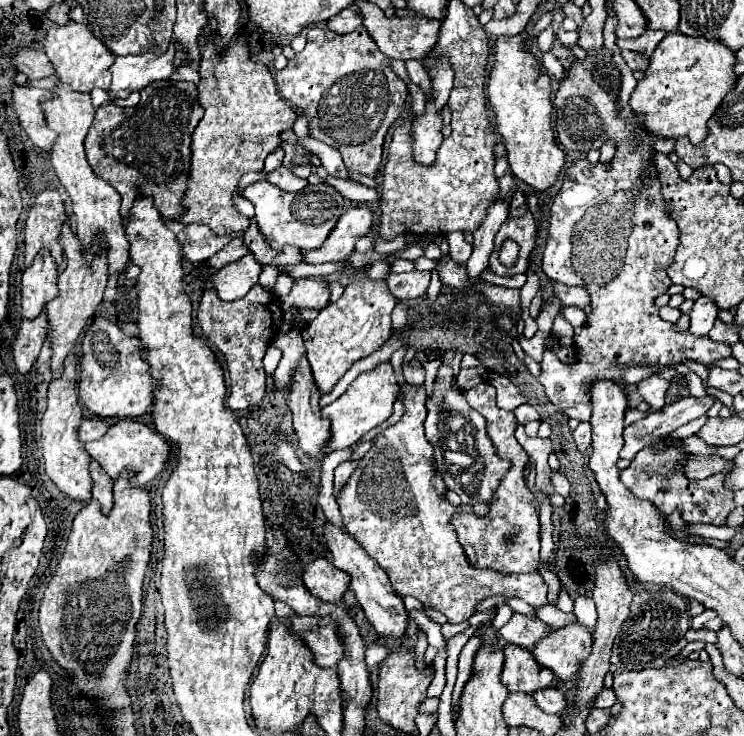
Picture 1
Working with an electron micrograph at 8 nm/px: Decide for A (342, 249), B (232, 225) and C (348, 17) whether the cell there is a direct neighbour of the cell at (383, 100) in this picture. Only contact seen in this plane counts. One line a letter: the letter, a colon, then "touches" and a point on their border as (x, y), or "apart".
A: apart
B: touches (283, 97)
C: touches (341, 34)

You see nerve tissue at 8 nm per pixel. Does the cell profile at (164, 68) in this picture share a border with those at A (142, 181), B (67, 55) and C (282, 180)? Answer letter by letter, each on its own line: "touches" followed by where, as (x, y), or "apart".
A: touches (154, 82)
B: touches (110, 74)
C: apart

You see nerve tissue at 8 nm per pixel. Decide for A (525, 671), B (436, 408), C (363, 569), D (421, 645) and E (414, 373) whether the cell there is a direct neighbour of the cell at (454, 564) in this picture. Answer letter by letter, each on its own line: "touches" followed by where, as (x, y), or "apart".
A: apart
B: touches (431, 445)
C: touches (375, 560)
D: apart
E: touches (414, 384)

